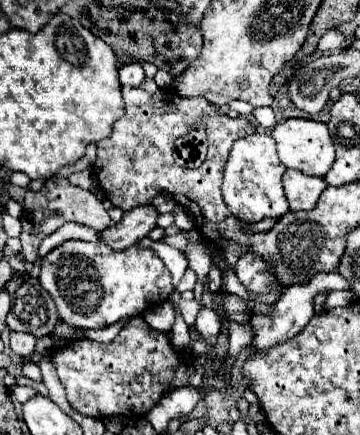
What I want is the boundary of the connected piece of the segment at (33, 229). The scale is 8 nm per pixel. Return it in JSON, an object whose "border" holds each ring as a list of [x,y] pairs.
{"border":[[[67,178],[47,180],[39,192],[27,190],[25,202],[23,202],[23,216],[21,216],[23,230],[21,230],[21,236],[19,236],[21,238],[21,244],[23,244],[25,260],[27,262],[35,262],[41,240],[45,236],[53,234],[65,222],[77,222],[77,224],[83,224],[83,226],[89,226],[89,228],[101,232],[101,230],[105,230],[109,226],[111,218],[109,218],[107,210],[103,208],[101,200],[93,192],[83,190],[79,186],[71,186]]]}

